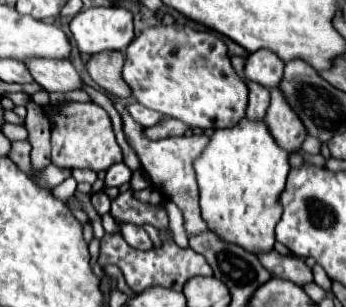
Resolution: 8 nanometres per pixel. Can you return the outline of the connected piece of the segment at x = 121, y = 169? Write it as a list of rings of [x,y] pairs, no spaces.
[[[119,162],[119,164],[113,164],[109,170],[107,170],[107,176],[104,179],[104,188],[101,191],[105,191],[106,188],[109,187],[117,187],[123,186],[123,184],[127,184],[131,180],[131,170],[129,170],[129,166],[127,164],[123,164],[123,162]]]

